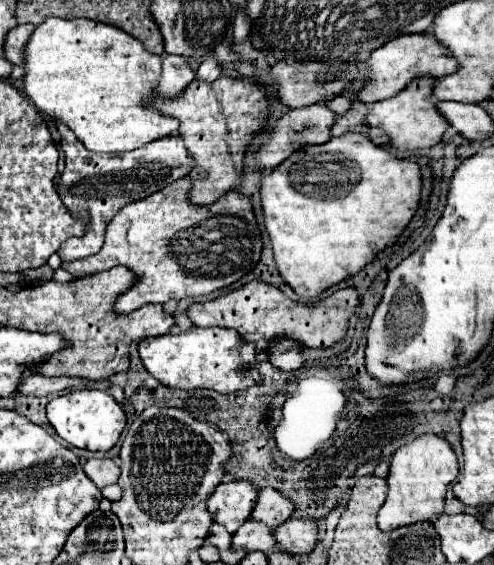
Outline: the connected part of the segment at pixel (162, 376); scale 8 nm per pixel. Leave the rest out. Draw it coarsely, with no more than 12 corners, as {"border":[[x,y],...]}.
{"border":[[226,328],[138,344],[164,386],[220,394],[260,382],[254,346]]}

